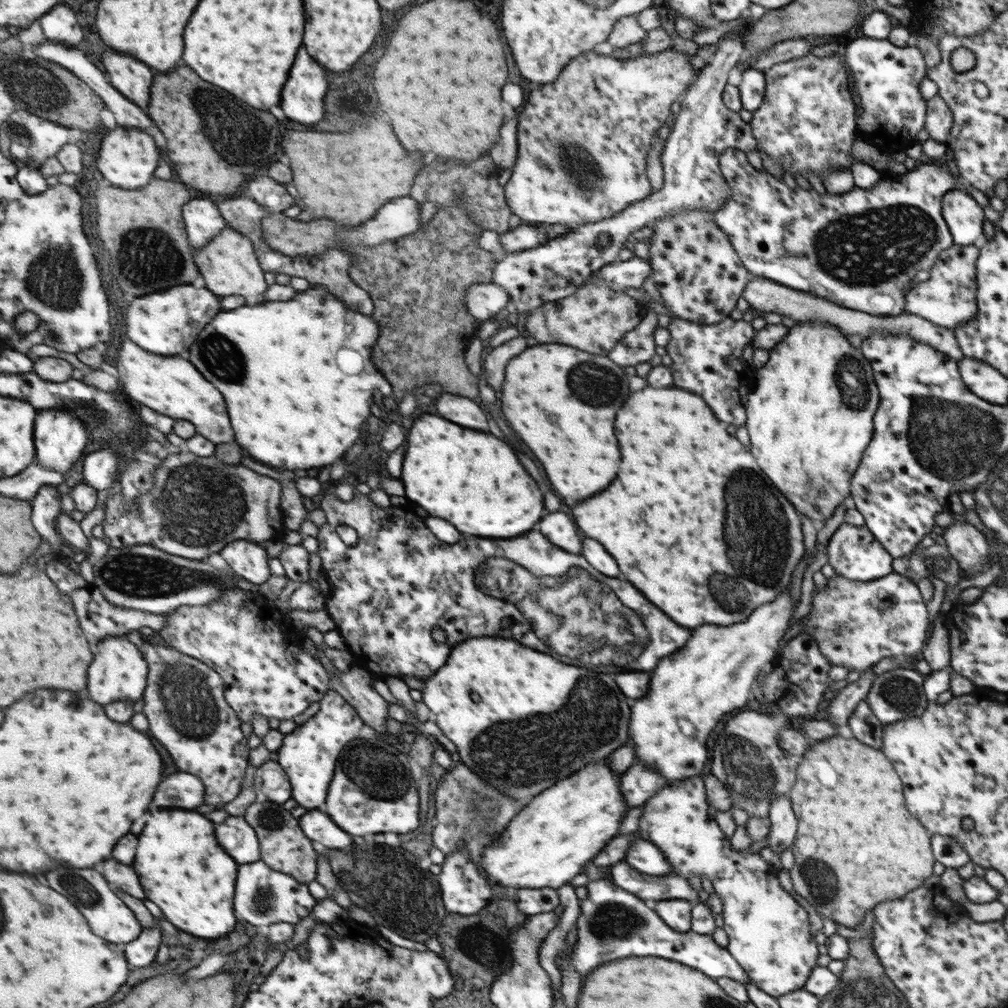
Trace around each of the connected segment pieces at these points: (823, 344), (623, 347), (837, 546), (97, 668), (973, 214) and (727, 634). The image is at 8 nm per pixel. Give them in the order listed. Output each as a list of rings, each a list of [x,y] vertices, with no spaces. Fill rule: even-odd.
[[[797,322],[793,327],[789,327],[785,332],[785,337],[773,348],[768,350],[769,356],[767,362],[760,368],[754,370],[753,383],[750,393],[746,398],[746,422],[743,424],[749,434],[749,448],[751,448],[751,456],[755,456],[755,460],[759,460],[759,468],[763,468],[763,472],[767,472],[767,476],[771,476],[771,484],[775,484],[775,488],[779,488],[779,492],[783,492],[790,503],[799,514],[808,515],[812,524],[818,528],[824,523],[831,512],[835,510],[835,506],[839,506],[844,502],[843,498],[849,497],[849,478],[857,468],[863,454],[863,448],[867,446],[872,435],[871,416],[875,412],[878,405],[878,390],[872,377],[872,370],[869,361],[862,355],[859,349],[851,348],[847,338],[843,336],[843,332],[834,325],[825,326],[826,322]]]
[[[649,309],[647,316],[635,325],[633,330],[629,330],[621,338],[615,347],[608,354],[611,360],[619,366],[635,366],[639,362],[648,362],[655,354],[655,344],[653,344],[653,332],[658,327],[657,313]]]
[[[841,523],[831,534],[826,545],[827,562],[836,575],[852,581],[870,581],[889,574],[892,556],[877,542],[877,539],[863,526]]]
[[[109,635],[99,643],[95,664],[91,664],[89,672],[91,698],[99,704],[111,704],[115,700],[129,700],[129,702],[142,700],[147,689],[149,671],[149,663],[142,647],[135,646],[127,635]]]
[[[962,189],[947,191],[947,200],[943,200],[943,218],[954,236],[955,245],[973,245],[983,236],[981,206]]]
[[[785,590],[773,602],[757,607],[743,624],[725,628],[707,624],[695,628],[683,650],[657,662],[649,676],[647,696],[631,704],[629,738],[633,744],[625,745],[633,746],[629,749],[634,763],[658,770],[667,782],[700,774],[707,762],[703,744],[709,730],[745,706],[749,684],[757,671],[775,658],[778,642],[789,628],[787,621],[794,607]],[[685,722],[695,730],[691,736],[681,732],[681,724],[687,726]]]

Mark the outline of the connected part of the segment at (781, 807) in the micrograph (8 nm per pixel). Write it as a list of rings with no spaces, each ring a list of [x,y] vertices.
[[[777,795],[769,806],[767,848],[780,853],[789,849],[795,838],[795,816],[787,795]]]

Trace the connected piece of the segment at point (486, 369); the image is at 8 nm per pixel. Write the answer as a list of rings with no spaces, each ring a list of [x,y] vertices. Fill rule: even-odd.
[[[515,336],[515,338],[507,340],[507,342],[503,342],[501,346],[497,346],[497,348],[493,347],[493,350],[485,356],[482,367],[483,378],[485,378],[485,382],[487,382],[493,390],[499,390],[499,388],[501,388],[507,360],[511,360],[513,356],[517,356],[517,354],[523,352],[525,348],[527,348],[525,338],[523,338],[523,336]]]

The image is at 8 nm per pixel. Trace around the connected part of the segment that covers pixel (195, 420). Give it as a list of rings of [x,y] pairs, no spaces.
[[[127,340],[121,356],[119,356],[119,374],[121,382],[131,396],[139,405],[151,407],[161,414],[166,414],[174,419],[190,420],[198,428],[199,432],[212,440],[217,445],[223,442],[235,440],[235,430],[229,420],[227,402],[223,394],[185,358],[179,356],[155,356],[135,342]]]

